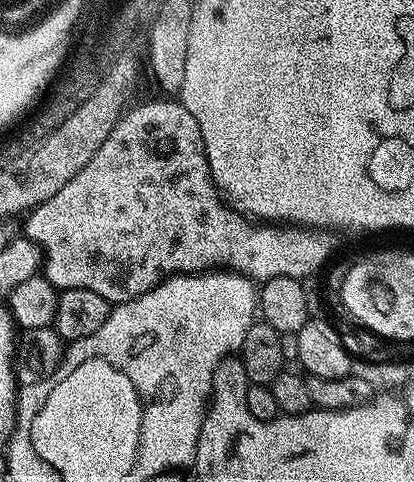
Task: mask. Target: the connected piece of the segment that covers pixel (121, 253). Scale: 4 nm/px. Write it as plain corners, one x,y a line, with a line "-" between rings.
166,101
170,102
142,102
139,106
131,105
116,126
112,128
112,132
108,133
108,138
97,150
96,156
92,156
92,160
88,160
88,164
84,164
84,168
80,168
80,172
76,172
76,176
72,176
72,180
68,180
68,184
64,184
64,188
56,192
56,196
48,196
44,204
35,206
25,215
24,234
42,250
41,269
44,271
44,277
59,291
68,288
88,288
88,292
97,292
98,295
104,296
104,300
117,304
139,298
141,294
151,290
159,282
169,278
171,274
197,274
204,270
229,267
251,280
264,283
269,278
276,276
306,280
309,274
316,273
322,265
325,267
331,261
330,249
334,246
335,235
325,228
307,228
301,224
259,224
231,209
224,201
217,185
210,178
208,160
200,136
200,124
196,124
196,116
192,116
192,112
188,112
188,108
184,108
181,101

